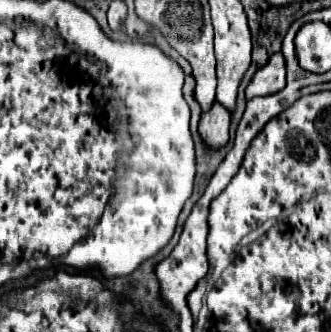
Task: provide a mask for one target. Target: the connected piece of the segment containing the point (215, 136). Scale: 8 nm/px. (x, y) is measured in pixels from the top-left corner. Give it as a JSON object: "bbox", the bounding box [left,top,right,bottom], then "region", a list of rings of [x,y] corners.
{"bbox":[198,103,230,149],"region":[[[214,103],[206,113],[202,113],[198,131],[208,147],[218,149],[228,141],[228,127],[230,127],[230,111],[226,107],[220,107],[220,103]]]}

